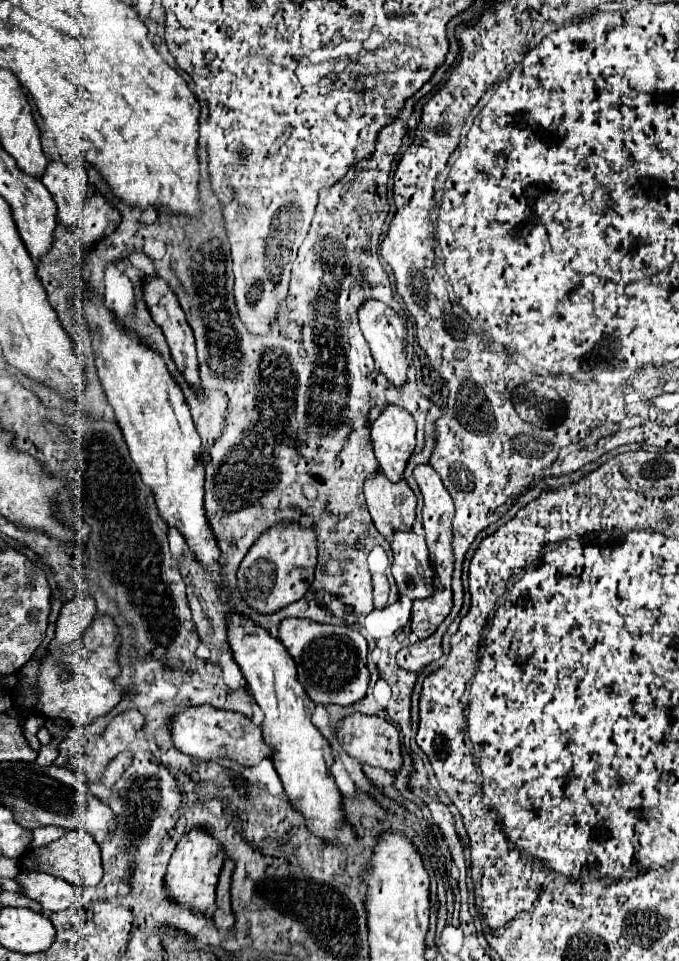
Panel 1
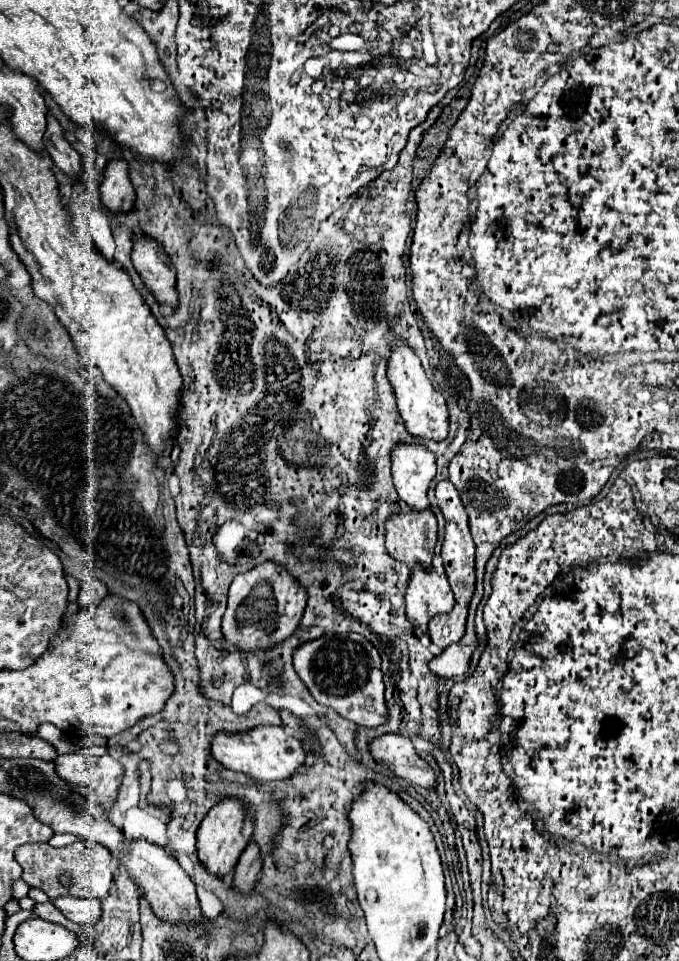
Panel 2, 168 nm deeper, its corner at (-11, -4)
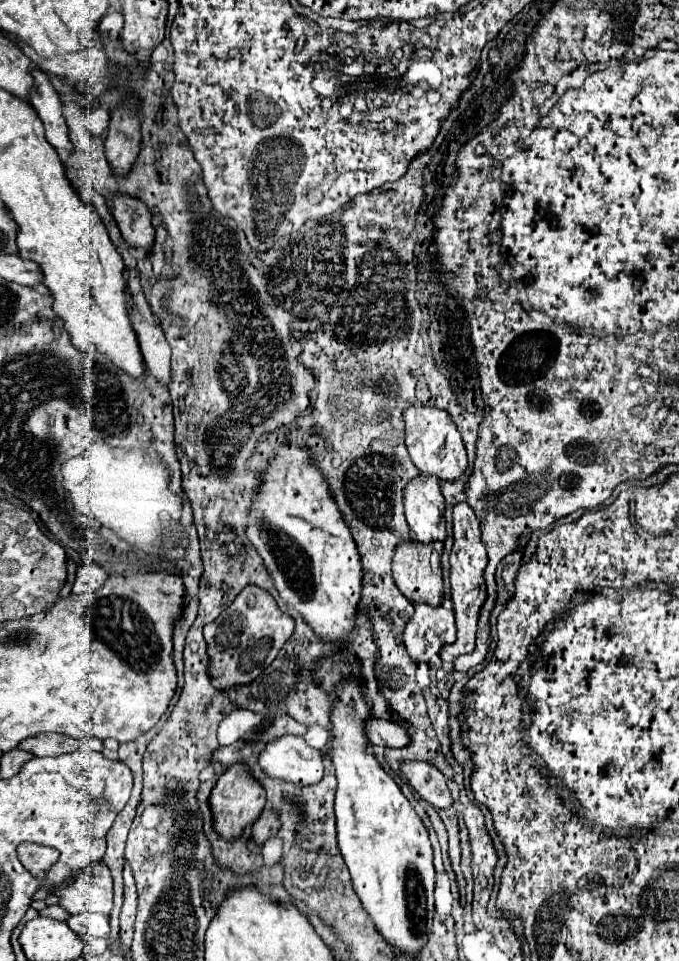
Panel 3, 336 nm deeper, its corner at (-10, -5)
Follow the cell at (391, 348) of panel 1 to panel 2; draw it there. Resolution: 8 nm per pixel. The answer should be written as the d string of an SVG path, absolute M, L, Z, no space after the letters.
M392 344L392 356L390 356L390 364L388 364L388 378L394 386L396 392L396 402L398 402L398 412L404 418L406 430L420 440L444 440L448 436L450 430L450 422L448 422L448 406L446 400L440 392L436 392L432 388L432 384L428 382L418 356L404 344Z

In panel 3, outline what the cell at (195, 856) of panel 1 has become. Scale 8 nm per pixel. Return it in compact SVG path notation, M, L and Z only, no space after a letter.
M235 765L233 769L229 769L227 773L223 773L219 777L215 789L211 791L209 805L211 805L211 813L213 813L215 833L223 841L235 841L245 831L245 827L251 825L253 821L257 821L259 815L263 813L263 809L265 809L265 791L253 777L249 777L245 765Z

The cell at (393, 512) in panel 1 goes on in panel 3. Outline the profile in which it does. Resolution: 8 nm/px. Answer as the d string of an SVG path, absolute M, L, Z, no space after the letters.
M409 539L409 541L399 541L399 547L395 547L395 557L393 557L393 579L397 587L409 597L413 603L429 603L429 605L439 605L443 597L443 579L441 579L441 563L439 557L443 553L443 543L433 541L431 545L419 545L419 541Z

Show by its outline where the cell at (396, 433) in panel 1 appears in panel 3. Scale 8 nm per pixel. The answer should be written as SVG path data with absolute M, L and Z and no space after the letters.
M419 475L415 481L409 481L403 489L403 505L407 523L417 541L429 543L445 539L445 501L435 477Z

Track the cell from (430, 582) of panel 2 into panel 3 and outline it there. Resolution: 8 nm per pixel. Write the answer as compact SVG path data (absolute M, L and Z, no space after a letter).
M415 605L415 613L403 629L403 641L415 663L435 659L441 645L455 641L455 615L451 605Z

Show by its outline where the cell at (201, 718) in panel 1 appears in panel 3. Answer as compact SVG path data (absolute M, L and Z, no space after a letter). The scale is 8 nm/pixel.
M283 735L269 741L259 753L259 767L269 777L297 785L315 785L325 775L321 753L297 735Z

